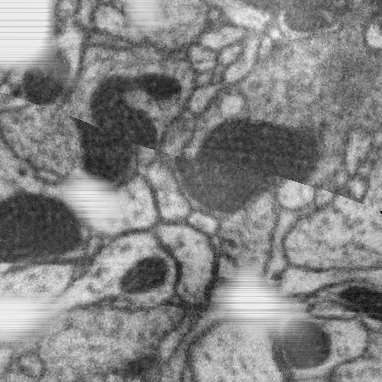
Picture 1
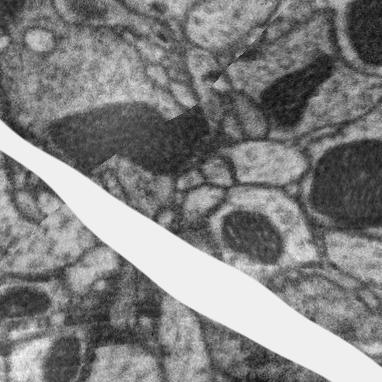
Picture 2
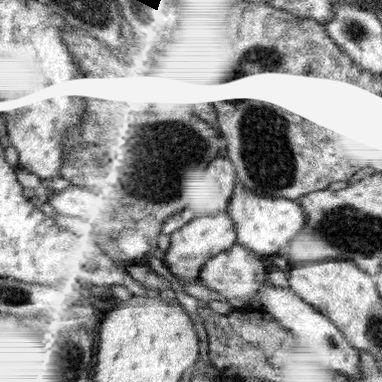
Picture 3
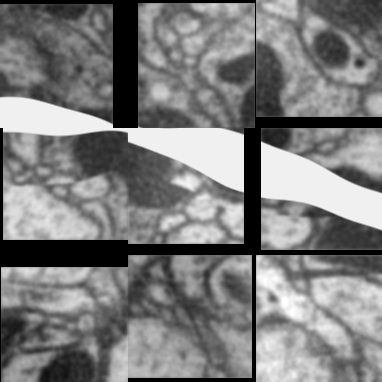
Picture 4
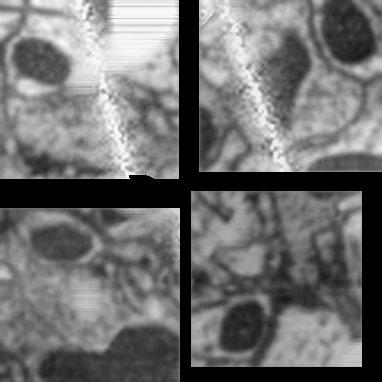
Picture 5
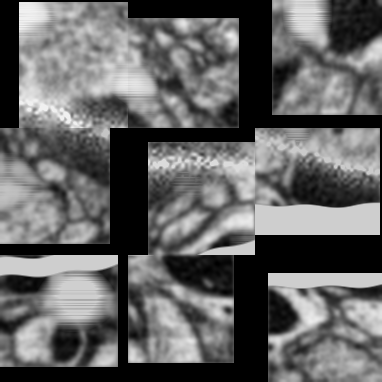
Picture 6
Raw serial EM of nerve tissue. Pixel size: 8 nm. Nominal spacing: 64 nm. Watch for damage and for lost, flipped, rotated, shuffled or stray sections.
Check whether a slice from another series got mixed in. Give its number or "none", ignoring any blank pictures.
none

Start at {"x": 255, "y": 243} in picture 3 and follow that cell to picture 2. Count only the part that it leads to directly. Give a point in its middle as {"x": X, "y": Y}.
{"x": 259, "y": 162}

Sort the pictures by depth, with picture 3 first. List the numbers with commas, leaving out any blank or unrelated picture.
3, 4, 1, 5, 2, 6

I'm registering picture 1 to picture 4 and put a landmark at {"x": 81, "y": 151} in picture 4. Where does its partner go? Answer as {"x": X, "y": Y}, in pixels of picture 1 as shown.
{"x": 295, "y": 160}

